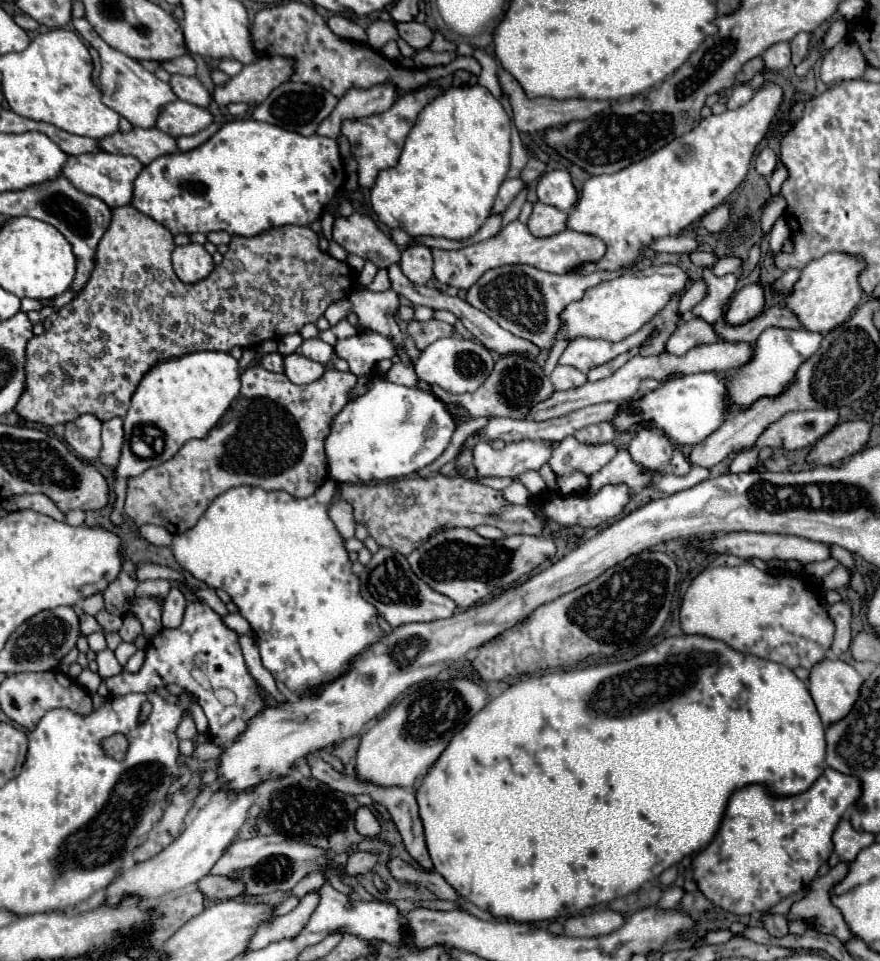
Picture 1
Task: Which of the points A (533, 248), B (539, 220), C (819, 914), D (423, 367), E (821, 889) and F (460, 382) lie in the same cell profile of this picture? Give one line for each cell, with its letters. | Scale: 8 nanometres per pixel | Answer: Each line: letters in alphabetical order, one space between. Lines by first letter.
A
B
C E
D F

